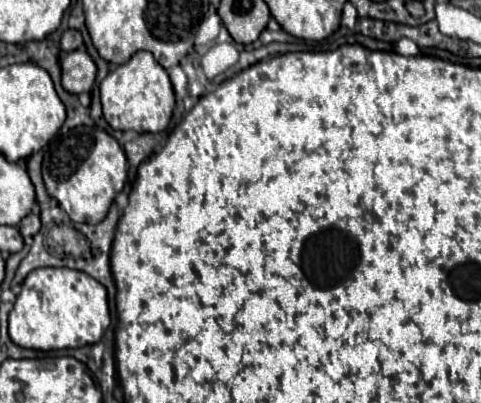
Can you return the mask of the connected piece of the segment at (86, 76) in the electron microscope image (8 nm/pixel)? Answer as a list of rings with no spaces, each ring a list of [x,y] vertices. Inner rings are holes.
[[[84,48],[68,52],[60,62],[62,66],[62,88],[70,94],[90,92],[96,80],[96,64]]]

